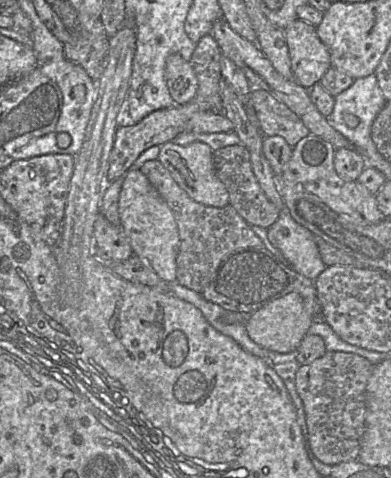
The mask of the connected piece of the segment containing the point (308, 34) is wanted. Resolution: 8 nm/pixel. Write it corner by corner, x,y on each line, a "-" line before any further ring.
300,19
284,30
294,79
309,90
331,67
328,48
319,39
316,27

